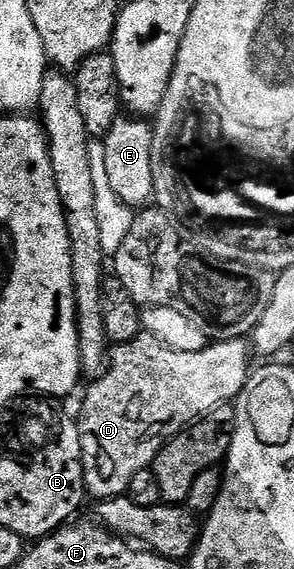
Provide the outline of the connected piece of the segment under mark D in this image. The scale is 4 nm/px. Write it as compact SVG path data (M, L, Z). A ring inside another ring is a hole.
M142 331L137 338L114 345L105 371L90 381L91 385L83 396L83 409L77 417L86 495L95 496L96 501L124 495L129 482L133 482L133 474L151 468L159 451L175 435L219 405L231 404L241 394L253 371L251 356L252 349L243 338L211 342L205 350L196 352L178 352L161 343L152 332Z

